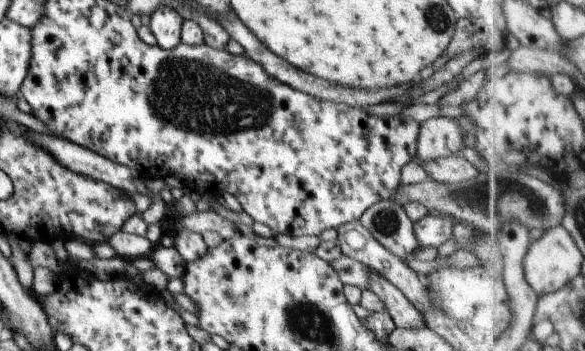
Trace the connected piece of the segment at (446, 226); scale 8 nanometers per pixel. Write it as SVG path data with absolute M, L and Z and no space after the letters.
M427 214L421 221L414 222L414 234L419 243L419 248L433 247L449 241L453 238L452 227L454 219L449 216L447 219Z

